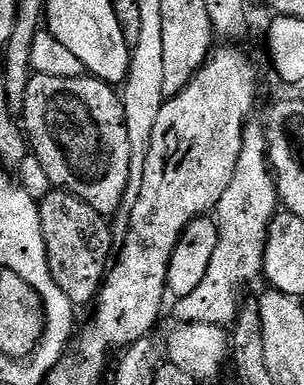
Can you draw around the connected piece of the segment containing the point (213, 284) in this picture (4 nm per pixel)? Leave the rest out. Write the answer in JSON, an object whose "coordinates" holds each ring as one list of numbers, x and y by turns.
{"coordinates":[[250,121,246,125,245,131,243,132,243,148,239,152,239,164,235,164,235,176,231,176,231,184,227,184,227,192,223,192,223,196,219,200,217,209,215,211,215,223,216,223,216,241,213,243,212,251,208,256,207,265,204,267,203,273,200,277,201,283,199,288,195,288,195,292,189,293,187,296,177,298,175,304,177,307,174,308,173,314,177,317,178,323,183,322,198,322,199,324,215,324,216,326,228,327,230,324,236,322,237,314,241,311,243,305,243,297,241,293,245,290,245,285,248,282,253,282,256,278,262,277,265,269,265,245,267,244,267,236,269,235,269,225,273,223,273,215,278,213,279,210,279,197,277,194,277,179,269,164,269,145,265,139,265,127,260,121]]}

